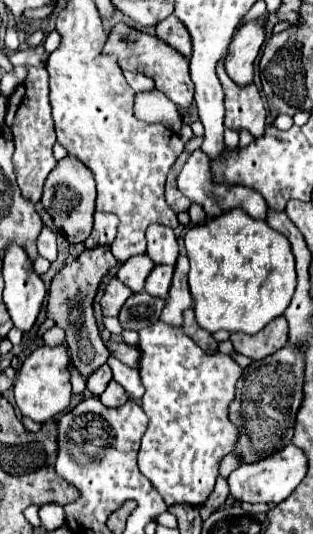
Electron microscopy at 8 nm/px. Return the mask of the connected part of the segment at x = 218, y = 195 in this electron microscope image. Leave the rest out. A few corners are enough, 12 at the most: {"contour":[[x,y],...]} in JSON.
{"contour":[[200,149],[178,175],[178,189],[208,217],[240,207],[266,219],[268,205],[242,185],[214,185]]}

